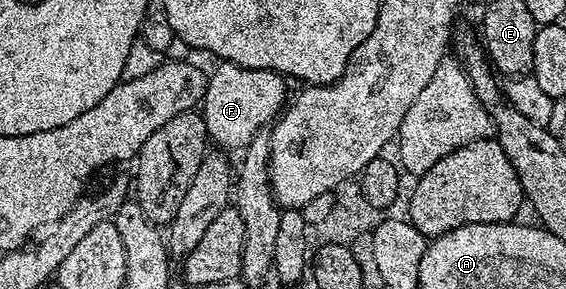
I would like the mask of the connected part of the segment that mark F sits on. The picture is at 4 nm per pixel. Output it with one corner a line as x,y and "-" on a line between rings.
224,61
216,64
213,75
208,76
205,84
203,114
205,129
210,140
218,139
229,147
244,149
248,147
254,135
266,128
278,118
279,112
286,106
286,76
278,71
250,69

